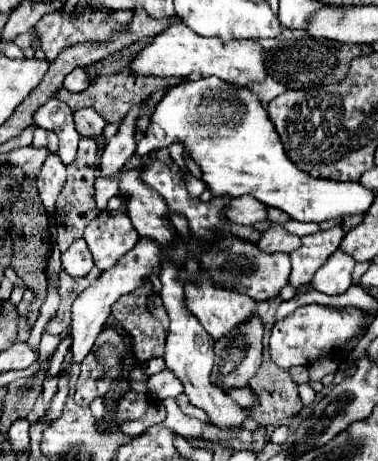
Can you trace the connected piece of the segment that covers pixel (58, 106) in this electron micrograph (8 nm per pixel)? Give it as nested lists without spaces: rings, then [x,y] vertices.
[[[52,97],[46,105],[42,105],[34,113],[34,123],[38,127],[46,127],[58,135],[58,139],[60,139],[58,155],[60,155],[62,163],[68,165],[76,157],[76,149],[78,149],[78,141],[80,141],[80,135],[72,121],[72,109],[64,101]]]

